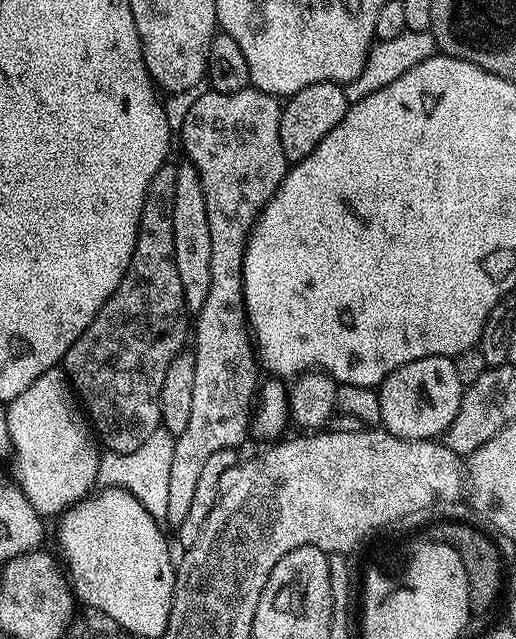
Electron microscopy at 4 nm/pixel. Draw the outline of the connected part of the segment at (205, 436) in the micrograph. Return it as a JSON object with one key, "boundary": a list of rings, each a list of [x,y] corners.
{"boundary":[[[246,87],[232,93],[204,91],[189,107],[181,130],[186,160],[191,162],[200,175],[203,185],[205,205],[208,208],[210,242],[213,255],[210,256],[209,295],[204,306],[193,317],[193,352],[197,372],[193,379],[193,408],[189,414],[189,424],[175,438],[173,463],[170,464],[169,496],[166,503],[166,524],[177,527],[189,515],[193,507],[193,494],[201,479],[201,470],[209,463],[212,455],[226,449],[238,450],[239,444],[248,439],[251,428],[253,402],[260,384],[261,366],[257,360],[257,350],[253,344],[251,330],[247,324],[247,308],[243,306],[243,252],[247,246],[247,236],[259,218],[259,212],[266,207],[269,199],[287,174],[289,162],[281,147],[280,98],[263,93],[260,89]]]}

